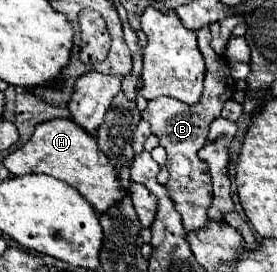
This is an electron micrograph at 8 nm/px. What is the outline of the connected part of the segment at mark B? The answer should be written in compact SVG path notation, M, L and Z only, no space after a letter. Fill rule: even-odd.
M210 28L196 30L198 36L198 48L206 62L206 78L204 78L204 94L200 102L188 106L176 98L156 98L150 100L146 110L142 112L142 118L150 122L152 134L158 138L160 146L166 150L168 160L166 168L170 172L170 180L166 184L168 196L174 202L174 208L180 212L184 228L190 232L194 228L204 228L208 224L208 208L212 202L212 182L208 166L198 158L198 150L204 146L210 122L220 116L222 106L226 100L234 96L234 78L230 76L230 66L224 60L222 54L216 54L210 48Z

